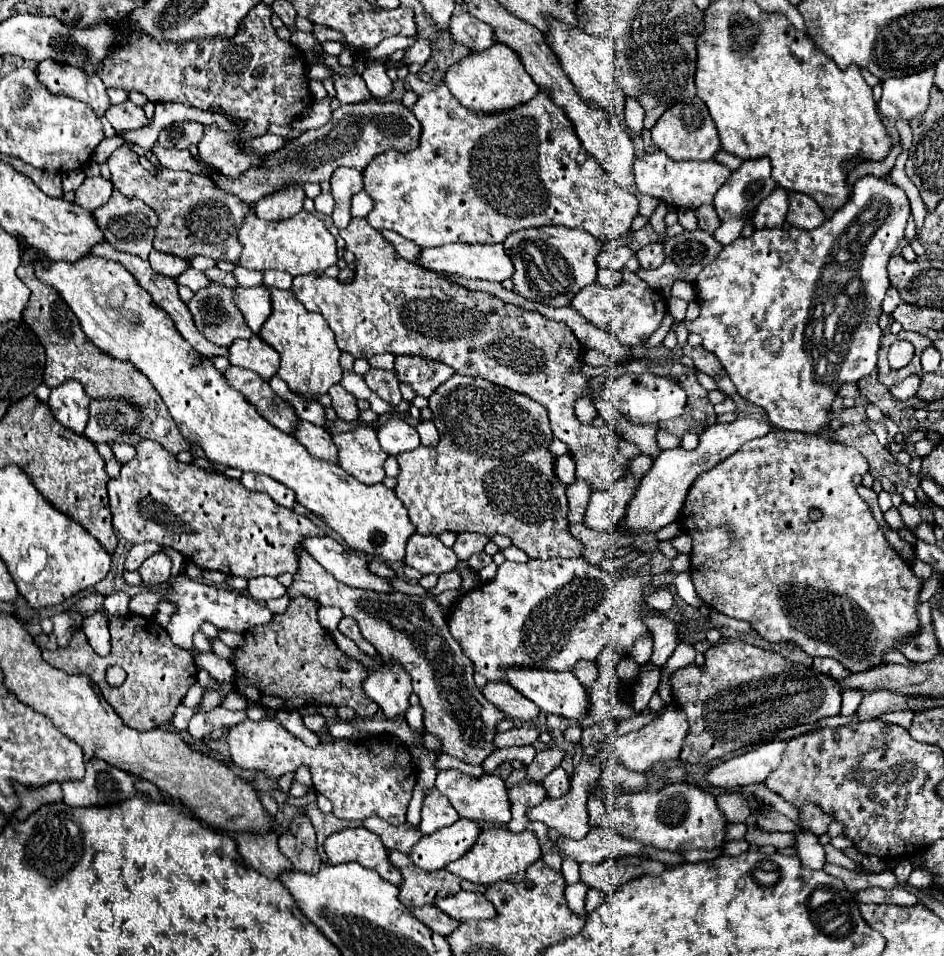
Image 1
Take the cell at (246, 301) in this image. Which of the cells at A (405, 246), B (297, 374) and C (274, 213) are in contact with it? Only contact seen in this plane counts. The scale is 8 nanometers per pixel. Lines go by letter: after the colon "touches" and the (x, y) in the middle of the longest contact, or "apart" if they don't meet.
A: apart
B: touches (270, 307)
C: apart

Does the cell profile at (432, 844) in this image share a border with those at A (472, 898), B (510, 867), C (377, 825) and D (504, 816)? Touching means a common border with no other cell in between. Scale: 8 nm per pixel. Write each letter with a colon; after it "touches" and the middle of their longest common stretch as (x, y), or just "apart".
A: apart
B: touches (467, 851)
C: touches (415, 843)
D: touches (468, 818)

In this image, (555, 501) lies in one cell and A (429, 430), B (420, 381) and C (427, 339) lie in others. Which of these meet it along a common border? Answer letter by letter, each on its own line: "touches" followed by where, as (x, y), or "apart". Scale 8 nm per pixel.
A: touches (438, 435)
B: touches (440, 384)
C: touches (514, 391)

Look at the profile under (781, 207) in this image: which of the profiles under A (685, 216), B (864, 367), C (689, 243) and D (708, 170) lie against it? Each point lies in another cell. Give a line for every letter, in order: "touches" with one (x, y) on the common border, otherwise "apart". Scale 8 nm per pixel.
A: apart
B: touches (768, 228)
C: apart
D: apart

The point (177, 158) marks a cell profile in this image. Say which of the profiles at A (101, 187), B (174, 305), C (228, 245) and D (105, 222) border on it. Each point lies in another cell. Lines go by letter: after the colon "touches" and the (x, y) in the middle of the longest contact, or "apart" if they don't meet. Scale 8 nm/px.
A: apart
B: apart
C: touches (186, 170)
D: apart

